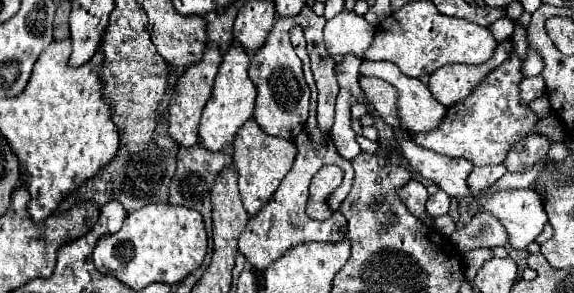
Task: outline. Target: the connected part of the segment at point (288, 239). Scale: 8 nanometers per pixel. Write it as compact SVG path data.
M293 27L291 29L291 45L295 49L295 53L299 55L301 63L303 63L303 75L305 75L305 81L311 89L311 109L309 109L309 119L307 119L307 125L305 129L301 131L301 135L297 137L295 145L297 145L297 157L295 157L295 163L293 163L293 169L285 175L285 179L281 181L279 189L273 193L273 197L269 199L269 203L249 219L245 231L241 233L239 237L239 251L247 257L247 261L257 269L257 271L265 271L273 261L277 261L281 255L285 255L289 249L293 249L295 245L299 243L305 243L305 241L325 241L325 243L337 243L337 241L343 241L345 235L347 235L347 221L345 217L335 211L329 219L325 221L313 221L305 207L307 207L307 197L309 197L309 183L313 179L313 175L323 167L323 165L339 165L343 171L345 171L345 179L343 183L335 189L333 193L333 201L335 203L341 203L349 191L351 191L351 183L353 183L353 167L351 167L351 161L343 159L331 137L321 133L321 129L317 127L317 119L315 119L315 107L317 107L317 87L315 87L315 81L313 81L313 75L311 75L311 69L309 69L309 55L307 55L307 49L305 49L305 37L303 37L303 29L301 27Z

